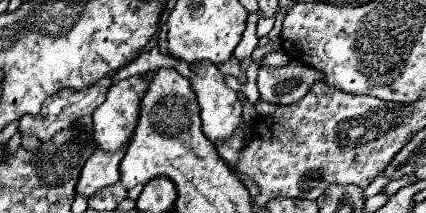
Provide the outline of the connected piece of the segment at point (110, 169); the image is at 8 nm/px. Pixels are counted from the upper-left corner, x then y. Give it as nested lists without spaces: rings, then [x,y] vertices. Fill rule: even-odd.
[[[127,145],[121,147],[119,151],[113,151],[113,153],[97,149],[93,153],[93,157],[89,157],[89,161],[85,163],[85,167],[81,171],[81,179],[77,183],[77,193],[91,197],[95,191],[117,183],[121,177],[119,165],[121,165],[125,151],[127,151]]]

